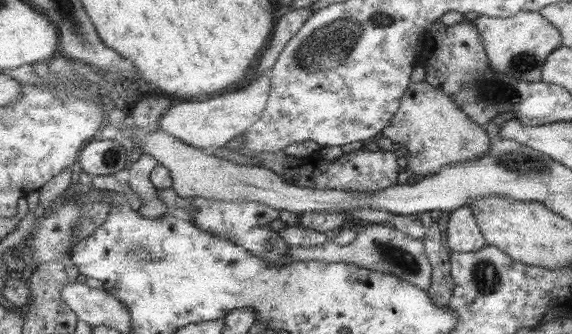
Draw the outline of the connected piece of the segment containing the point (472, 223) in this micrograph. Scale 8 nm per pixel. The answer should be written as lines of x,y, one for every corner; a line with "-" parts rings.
462,206
450,211
446,224
446,246
451,253
476,252
487,246
487,240
468,207

